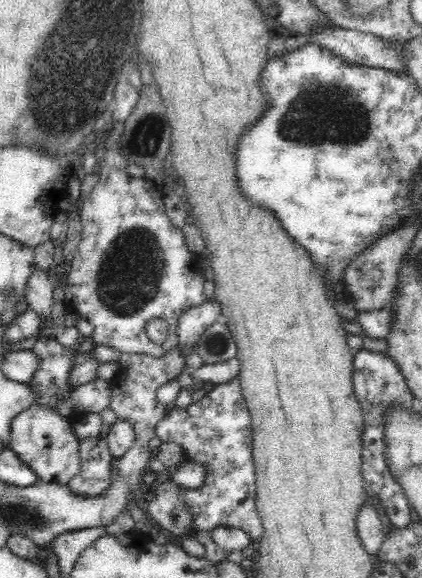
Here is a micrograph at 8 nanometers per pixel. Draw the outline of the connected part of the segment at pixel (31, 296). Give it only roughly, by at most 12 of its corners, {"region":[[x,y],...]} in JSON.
{"region":[[37,268],[28,278],[25,301],[40,316],[52,321],[53,282]]}

